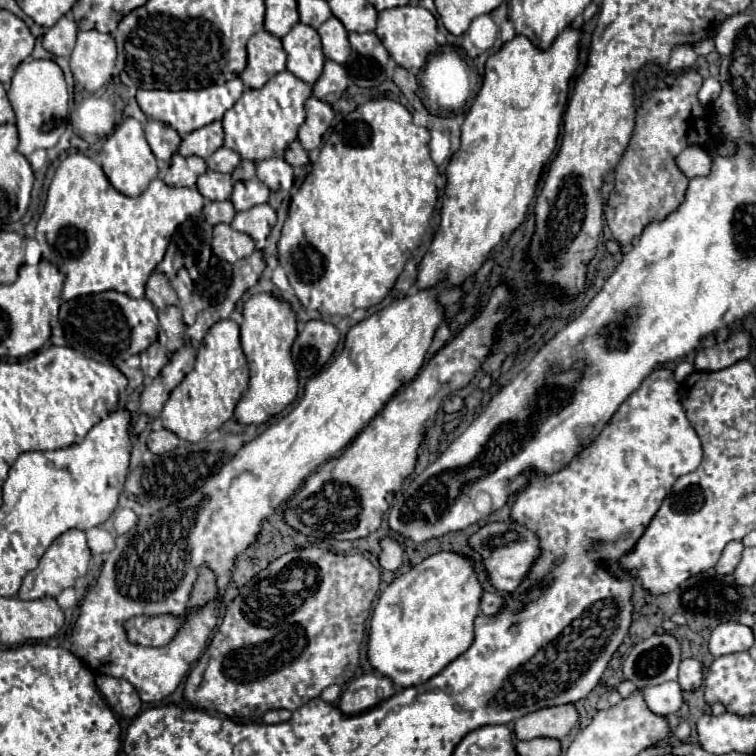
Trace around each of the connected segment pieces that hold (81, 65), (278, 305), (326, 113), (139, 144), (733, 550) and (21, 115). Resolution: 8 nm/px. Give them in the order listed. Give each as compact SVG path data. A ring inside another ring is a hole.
M80 31L76 47L70 55L74 79L90 93L110 81L116 61L116 43L110 33Z
M270 293L252 295L242 309L244 321L240 325L242 349L250 367L250 387L240 397L234 419L244 425L260 425L286 409L298 393L298 375L292 361L292 343L298 335L298 319L292 305Z
M310 97L306 101L306 121L298 131L298 141L302 143L302 147L306 151L312 151L316 147L320 147L322 143L322 135L326 133L326 129L330 127L332 119L334 119L334 111L328 103Z
M124 119L116 127L116 131L106 139L98 157L100 157L100 165L102 165L108 181L112 183L112 187L128 197L138 197L140 193L144 193L146 187L150 185L150 181L158 173L156 157L154 157L154 153L150 153L150 145L146 145L144 127L136 119Z
M740 541L728 543L726 549L722 551L722 557L720 557L718 563L716 563L716 571L718 571L720 575L730 575L730 573L734 573L736 565L740 563L742 551L744 551L744 545L742 545Z
M32 57L22 61L22 65L18 65L12 77L8 99L16 113L18 151L22 155L28 157L36 149L50 149L58 143L60 135L66 131L68 125L68 87L58 63L54 63L52 59L32 59Z

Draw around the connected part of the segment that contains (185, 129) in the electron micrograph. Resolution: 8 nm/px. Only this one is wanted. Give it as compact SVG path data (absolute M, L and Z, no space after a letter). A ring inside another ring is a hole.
M236 77L222 85L210 85L206 89L196 89L196 91L146 91L138 89L138 105L140 109L158 121L166 121L170 127L174 127L180 135L192 133L194 129L200 129L216 119L222 119L224 113L236 103L241 97L244 85L240 77Z

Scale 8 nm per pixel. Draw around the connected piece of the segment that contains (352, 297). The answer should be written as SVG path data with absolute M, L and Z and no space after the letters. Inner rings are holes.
M372 99L366 101L368 105L360 105L356 107L350 115L344 117L344 121L334 129L334 133L328 137L328 141L324 143L320 157L310 173L310 177L304 179L302 187L298 189L298 193L292 197L290 203L290 211L288 211L288 219L282 227L282 237L278 241L278 259L280 265L286 269L288 281L292 285L292 289L296 291L300 303L308 309L308 311L318 311L318 313L326 313L326 315L352 315L356 309L368 309L372 305L378 305L394 287L398 275L402 273L408 257L412 255L412 251L420 245L422 235L426 233L428 221L432 217L434 205L438 201L438 189L434 185L438 169L434 165L434 161L430 159L430 151L428 151L428 143L430 143L430 131L426 127L418 127L412 123L412 115L410 111L392 101L392 99Z

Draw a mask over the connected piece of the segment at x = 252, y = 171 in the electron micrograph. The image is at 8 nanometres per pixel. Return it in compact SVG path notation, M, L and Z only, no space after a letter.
M242 161L232 173L234 181L248 181L248 179L254 179L254 177L256 177L256 165L252 161Z

